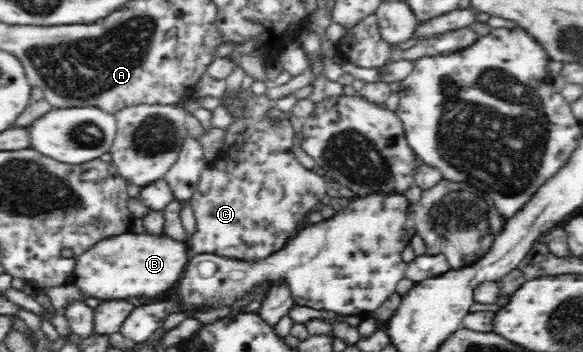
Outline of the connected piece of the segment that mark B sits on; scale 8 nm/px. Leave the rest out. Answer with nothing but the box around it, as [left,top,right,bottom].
[72,231,186,300]

